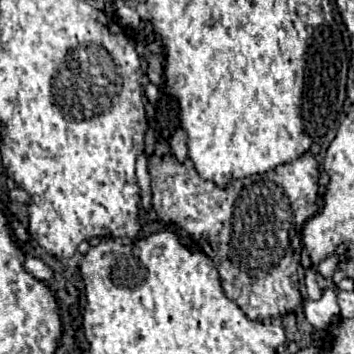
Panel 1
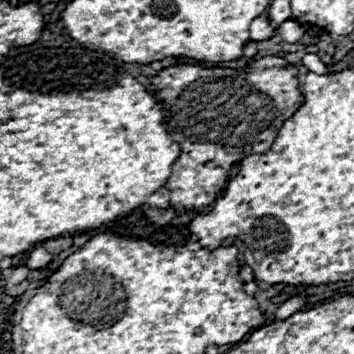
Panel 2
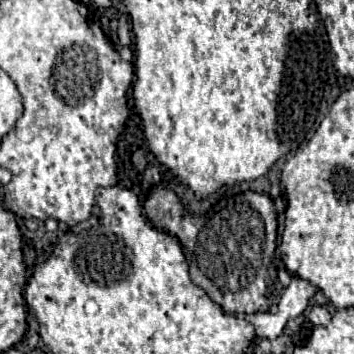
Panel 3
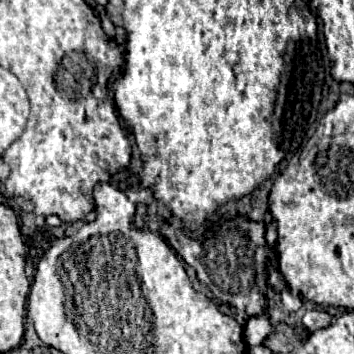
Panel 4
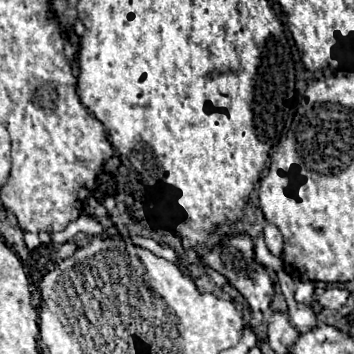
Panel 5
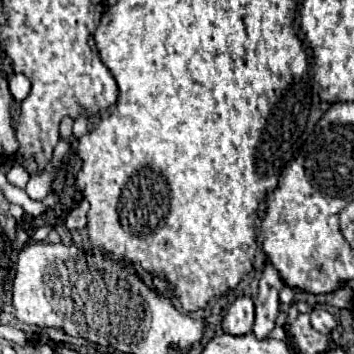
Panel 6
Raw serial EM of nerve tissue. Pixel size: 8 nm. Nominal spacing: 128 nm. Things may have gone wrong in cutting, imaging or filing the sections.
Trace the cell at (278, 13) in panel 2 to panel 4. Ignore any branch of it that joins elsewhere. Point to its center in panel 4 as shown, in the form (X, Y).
(313, 320)

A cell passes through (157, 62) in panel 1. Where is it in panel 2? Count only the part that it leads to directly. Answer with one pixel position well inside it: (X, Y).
(54, 245)

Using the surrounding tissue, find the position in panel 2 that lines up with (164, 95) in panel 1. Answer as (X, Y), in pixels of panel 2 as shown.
(92, 224)

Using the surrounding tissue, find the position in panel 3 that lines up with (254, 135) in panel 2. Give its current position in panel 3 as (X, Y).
(205, 260)

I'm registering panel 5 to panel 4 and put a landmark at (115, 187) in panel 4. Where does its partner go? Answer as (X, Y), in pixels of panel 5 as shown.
(109, 199)

